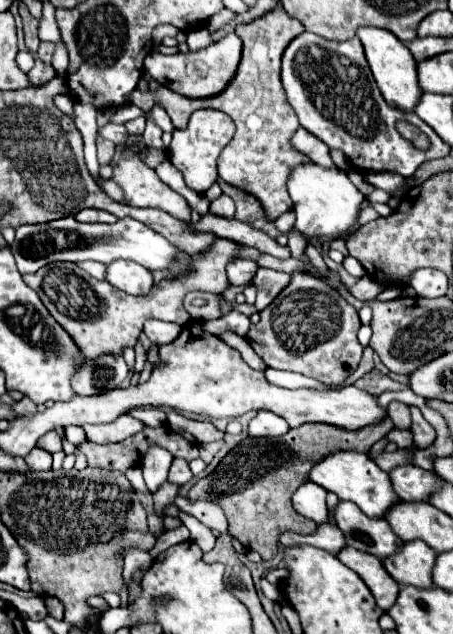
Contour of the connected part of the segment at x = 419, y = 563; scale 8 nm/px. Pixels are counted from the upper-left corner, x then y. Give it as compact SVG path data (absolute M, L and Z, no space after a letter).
M409 540L405 542L405 548L401 548L401 552L387 556L383 560L383 566L401 586L411 584L417 588L431 588L431 570L435 556L437 554L427 544L421 544L421 540Z

